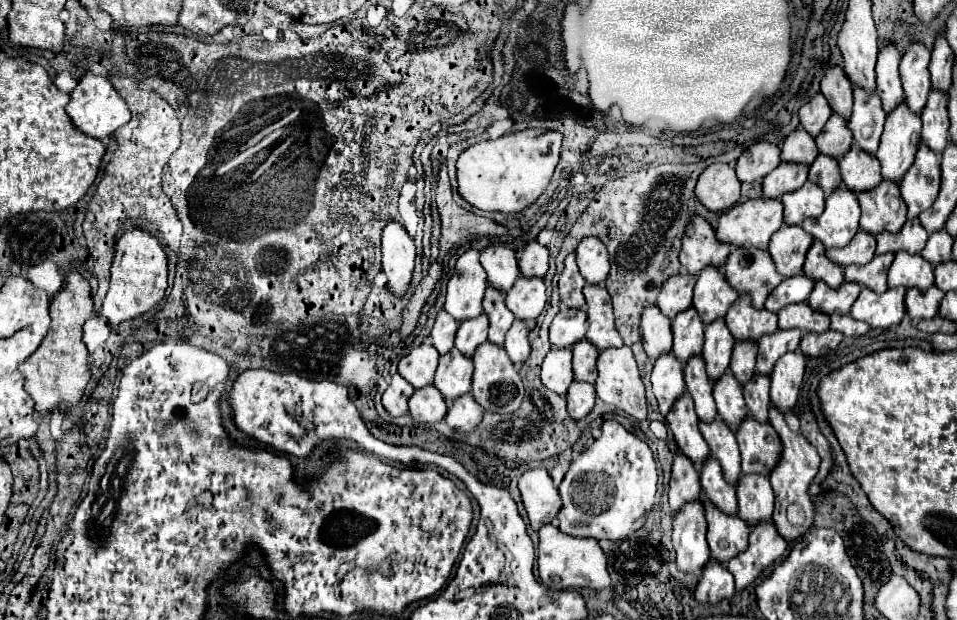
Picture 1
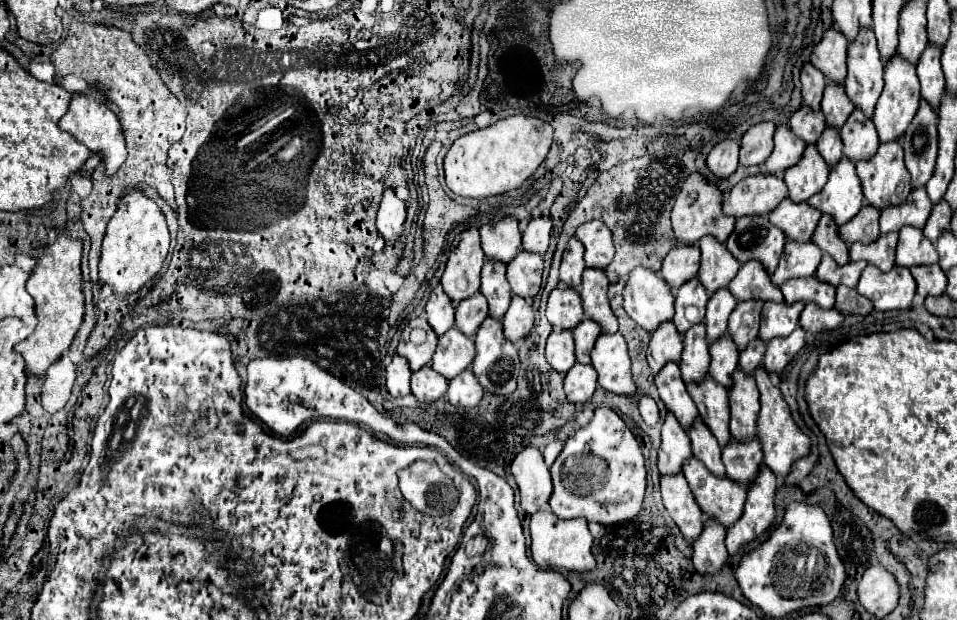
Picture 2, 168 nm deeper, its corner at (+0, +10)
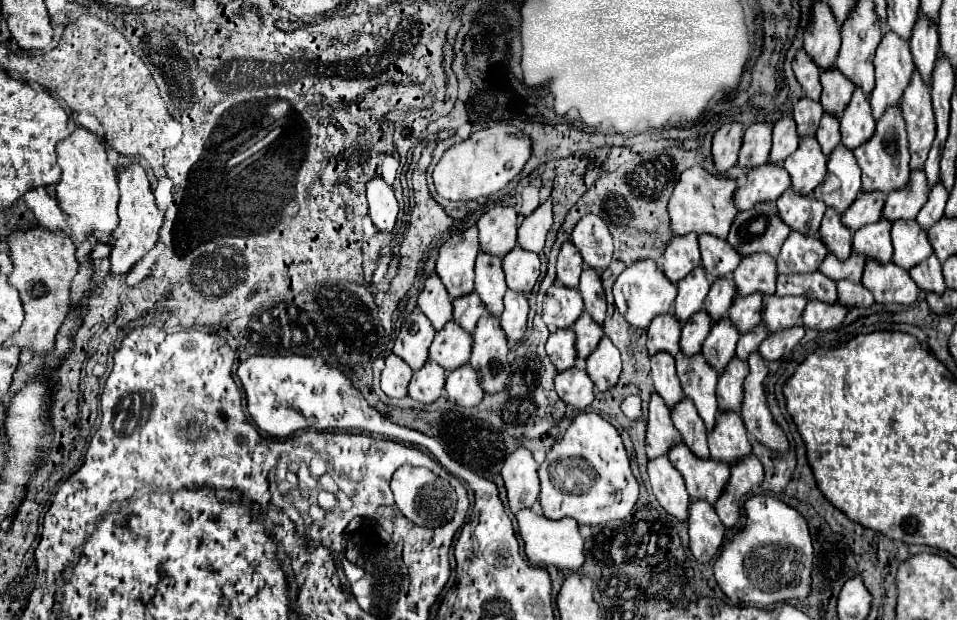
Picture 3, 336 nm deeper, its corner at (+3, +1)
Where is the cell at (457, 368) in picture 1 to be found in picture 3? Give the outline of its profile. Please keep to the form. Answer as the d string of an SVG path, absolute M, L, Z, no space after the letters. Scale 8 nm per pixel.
M454 321L446 325L446 329L438 331L430 345L430 361L438 363L446 371L454 371L458 367L468 365L472 349L472 337Z

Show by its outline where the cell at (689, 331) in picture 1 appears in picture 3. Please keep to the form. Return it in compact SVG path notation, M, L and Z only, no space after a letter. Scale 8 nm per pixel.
M702 267L694 269L690 277L684 277L678 281L678 297L674 303L674 315L680 323L686 323L694 313L704 309L704 299L708 295L710 281L706 279L706 273L702 273Z

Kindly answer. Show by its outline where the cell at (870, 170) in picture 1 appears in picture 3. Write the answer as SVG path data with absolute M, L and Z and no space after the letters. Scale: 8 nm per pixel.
M854 91L850 105L846 107L846 113L840 119L840 133L842 133L842 145L850 151L870 141L870 137L876 131L876 123L870 113L870 103L866 95Z

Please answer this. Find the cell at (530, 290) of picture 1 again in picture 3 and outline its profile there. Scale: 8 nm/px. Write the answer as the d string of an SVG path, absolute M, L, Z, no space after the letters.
M514 247L504 259L506 285L510 291L528 297L540 275L540 259L536 253L526 253L520 247Z

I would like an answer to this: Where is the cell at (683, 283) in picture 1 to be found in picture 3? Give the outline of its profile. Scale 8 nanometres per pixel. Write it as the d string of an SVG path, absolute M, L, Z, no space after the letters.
M690 233L690 237L672 237L670 245L664 251L662 271L664 275L676 283L690 275L700 265L700 251L698 251L698 237Z

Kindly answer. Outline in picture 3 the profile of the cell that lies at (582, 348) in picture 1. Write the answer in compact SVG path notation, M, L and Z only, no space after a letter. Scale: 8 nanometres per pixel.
M582 313L578 321L574 323L574 333L576 333L576 353L580 359L586 359L602 339L602 327L588 315Z

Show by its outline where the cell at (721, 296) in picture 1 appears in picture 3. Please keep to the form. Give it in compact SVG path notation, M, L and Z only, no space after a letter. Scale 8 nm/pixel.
M698 237L698 239L700 239L702 265L710 281L730 277L742 257L738 257L738 253L734 253L734 249L730 249L726 241L718 241L718 237Z

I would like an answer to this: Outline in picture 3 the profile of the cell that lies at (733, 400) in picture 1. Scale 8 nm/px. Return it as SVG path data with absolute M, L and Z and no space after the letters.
M722 321L722 325L712 325L710 337L702 347L702 355L718 373L722 373L730 359L736 355L738 337L738 331L728 321Z

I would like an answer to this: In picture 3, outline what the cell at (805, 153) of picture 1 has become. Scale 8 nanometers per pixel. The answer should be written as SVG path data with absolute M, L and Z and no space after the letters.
M802 97L794 105L794 121L798 125L798 135L800 137L814 137L822 119L822 105L816 101L810 101Z

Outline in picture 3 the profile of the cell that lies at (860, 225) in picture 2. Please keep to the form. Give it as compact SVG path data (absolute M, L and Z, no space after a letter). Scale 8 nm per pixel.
M860 193L858 201L854 201L854 205L842 215L842 223L850 231L858 231L864 225L878 223L878 219L882 217L884 201L886 197L882 197L882 193Z

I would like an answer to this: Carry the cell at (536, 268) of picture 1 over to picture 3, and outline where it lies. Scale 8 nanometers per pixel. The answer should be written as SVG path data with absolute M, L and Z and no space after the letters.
M548 199L530 217L526 217L524 223L520 225L518 245L526 251L540 253L544 249L544 241L546 241L550 227L552 227L552 201Z

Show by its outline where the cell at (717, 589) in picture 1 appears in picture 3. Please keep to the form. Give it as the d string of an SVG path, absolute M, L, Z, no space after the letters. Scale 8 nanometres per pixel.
M692 501L690 503L690 551L698 563L710 563L718 557L722 541L724 541L724 525L718 519L712 505L706 501Z

